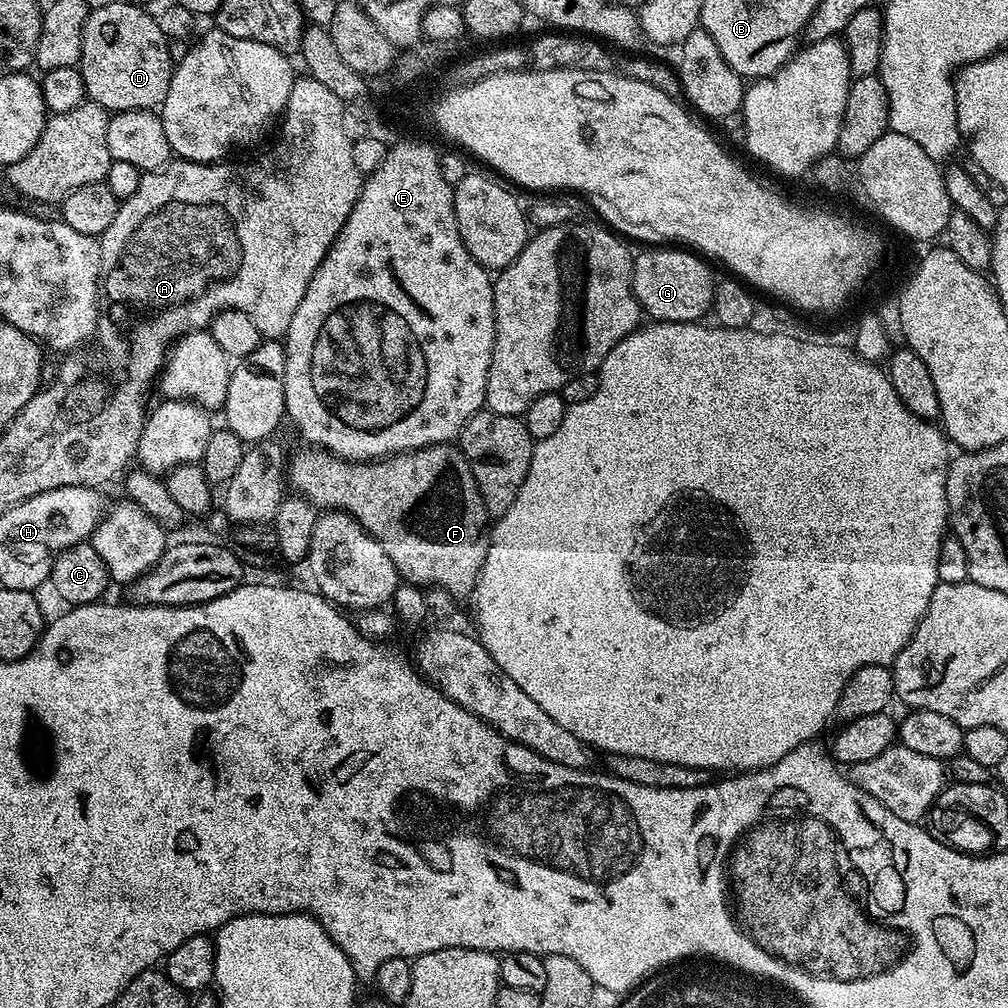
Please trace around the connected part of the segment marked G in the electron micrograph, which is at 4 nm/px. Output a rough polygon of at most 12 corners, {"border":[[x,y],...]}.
{"border":[[637,251],[632,289],[656,322],[703,321],[717,286],[695,251]]}

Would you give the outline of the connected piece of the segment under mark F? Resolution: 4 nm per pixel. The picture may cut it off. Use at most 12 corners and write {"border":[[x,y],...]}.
{"border":[[455,443],[315,446],[293,493],[347,514],[401,581],[471,597],[490,517]]}

